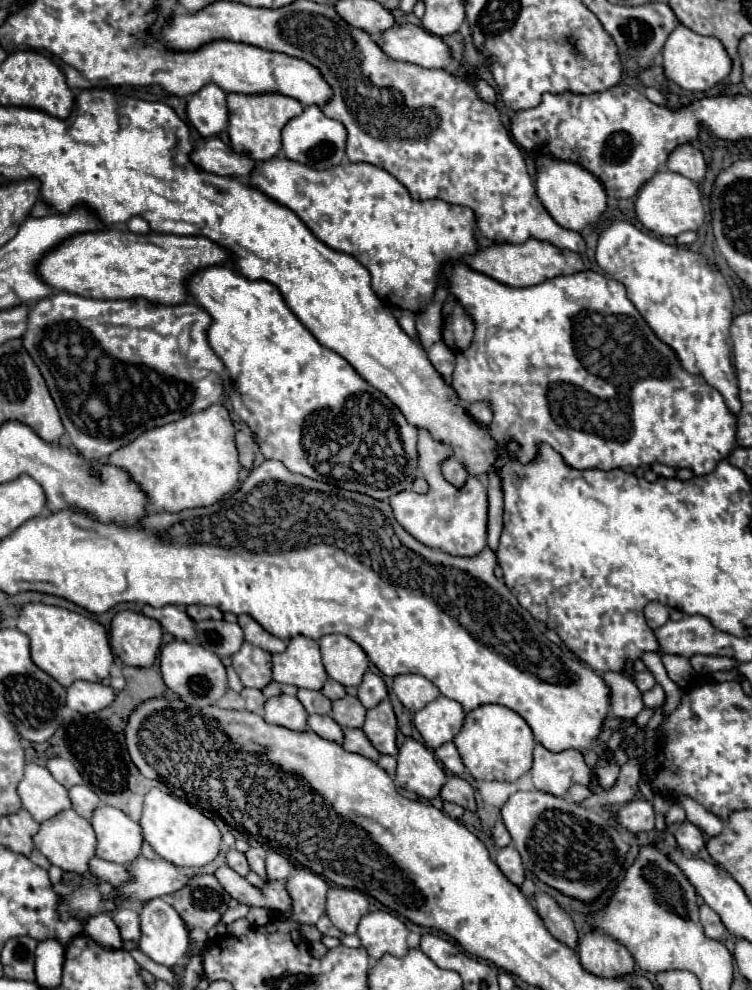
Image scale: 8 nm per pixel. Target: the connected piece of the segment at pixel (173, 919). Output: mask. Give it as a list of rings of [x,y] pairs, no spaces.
[[[150,899],[142,905],[142,909],[140,909],[140,927],[142,927],[142,939],[140,939],[138,947],[154,963],[174,967],[174,965],[182,963],[186,959],[186,955],[190,953],[190,949],[192,949],[190,931],[186,927],[184,919],[180,917],[180,913],[172,905],[164,903],[162,899]]]

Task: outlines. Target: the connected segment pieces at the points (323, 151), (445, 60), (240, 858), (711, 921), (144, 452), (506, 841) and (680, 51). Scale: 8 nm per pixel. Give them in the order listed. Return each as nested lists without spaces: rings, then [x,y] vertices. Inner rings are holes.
[[[310,105],[302,111],[302,115],[290,119],[282,129],[282,151],[290,161],[302,163],[310,169],[332,169],[346,161],[346,129],[340,121],[326,117],[318,105]]]
[[[394,25],[394,29],[388,29],[382,33],[382,37],[376,37],[376,41],[390,59],[408,61],[424,69],[444,71],[450,71],[454,65],[450,47],[440,37],[424,31],[418,25]]]
[[[230,849],[228,855],[226,855],[226,863],[242,877],[246,877],[250,873],[250,867],[248,867],[248,861],[244,857],[244,853],[238,853],[236,849]]]
[[[708,905],[700,907],[700,923],[702,923],[704,935],[708,939],[720,939],[724,935],[724,931],[726,931],[726,927],[720,921],[720,917]]]
[[[216,403],[202,413],[192,413],[190,417],[182,417],[182,421],[174,421],[170,425],[162,425],[162,429],[150,429],[150,433],[142,433],[142,437],[136,437],[130,445],[124,445],[118,449],[118,453],[110,455],[110,463],[124,467],[134,481],[146,491],[150,497],[148,513],[180,513],[182,509],[192,507],[208,507],[220,501],[226,493],[234,489],[238,483],[238,451],[234,445],[234,427],[230,421],[228,411],[224,405]]]
[[[496,821],[494,829],[492,829],[492,837],[498,847],[506,847],[512,843],[512,837],[510,837],[510,833],[506,833],[506,827],[502,825],[502,821]]]
[[[678,23],[676,29],[666,39],[664,49],[662,49],[662,63],[664,63],[664,75],[686,91],[712,89],[716,83],[728,77],[730,67],[732,67],[732,61],[726,49],[722,47],[722,43],[716,37],[698,35],[690,31],[688,27],[684,27],[682,23]]]

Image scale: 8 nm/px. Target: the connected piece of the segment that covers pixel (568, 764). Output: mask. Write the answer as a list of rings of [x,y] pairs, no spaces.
[[[536,743],[534,747],[534,765],[530,773],[536,789],[548,791],[558,797],[568,795],[568,789],[576,783],[590,787],[594,777],[580,751],[566,749],[554,753],[540,743]]]

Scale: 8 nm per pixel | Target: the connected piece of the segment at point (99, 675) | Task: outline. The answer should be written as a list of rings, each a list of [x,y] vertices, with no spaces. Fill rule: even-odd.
[[[28,603],[20,611],[18,629],[30,639],[32,661],[42,671],[52,675],[60,685],[70,687],[78,679],[102,681],[108,677],[110,667],[114,663],[114,655],[108,643],[108,633],[102,623],[62,607]]]

